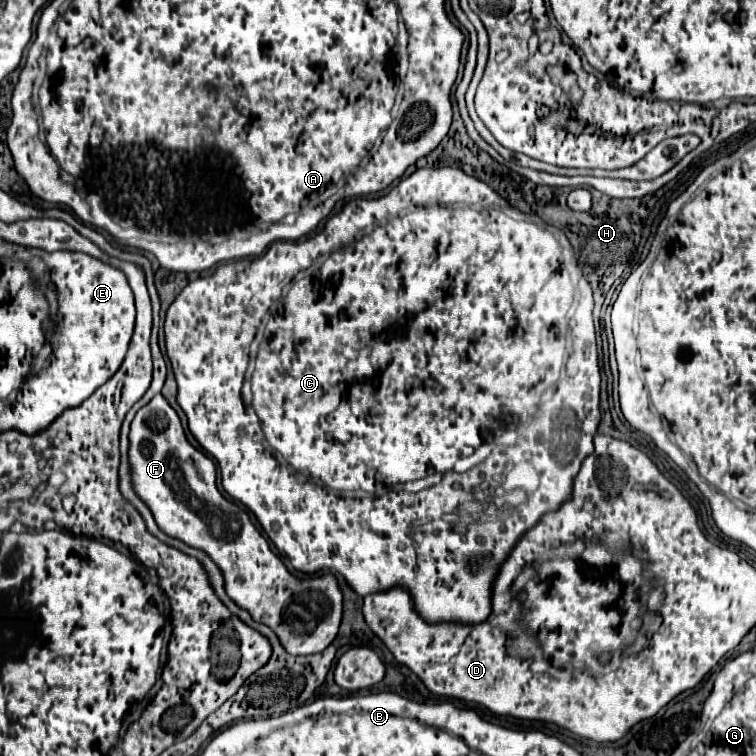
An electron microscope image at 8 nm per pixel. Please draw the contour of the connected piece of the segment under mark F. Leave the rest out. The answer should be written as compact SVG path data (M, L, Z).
M156 395L148 405L144 405L130 427L130 447L128 447L128 463L132 475L134 493L148 505L152 511L156 525L174 539L184 541L188 547L204 551L222 571L224 589L228 597L242 609L246 609L254 621L268 625L280 639L280 645L290 655L314 655L322 653L336 637L340 619L342 619L342 591L338 587L338 579L332 573L314 575L314 577L294 577L278 555L270 551L268 541L252 523L250 515L240 509L236 503L228 501L216 487L216 467L214 463L194 449L182 429L180 417L168 405L162 395Z

